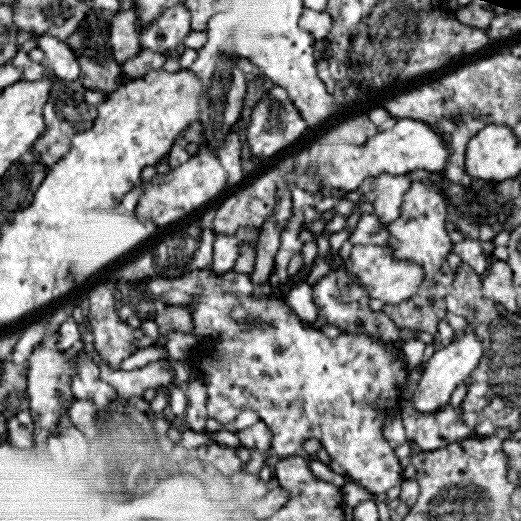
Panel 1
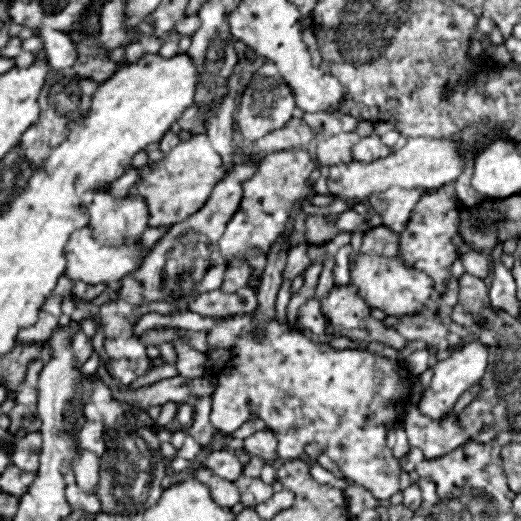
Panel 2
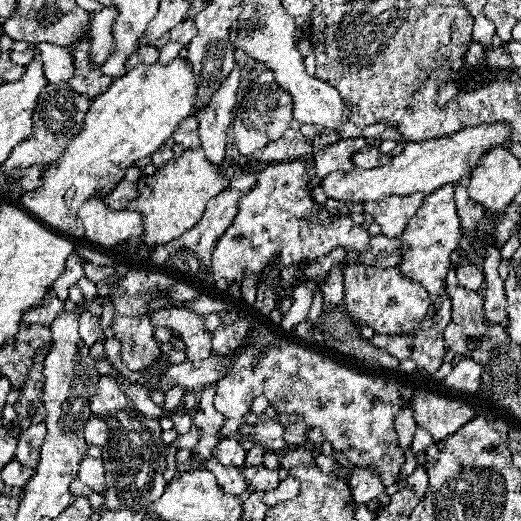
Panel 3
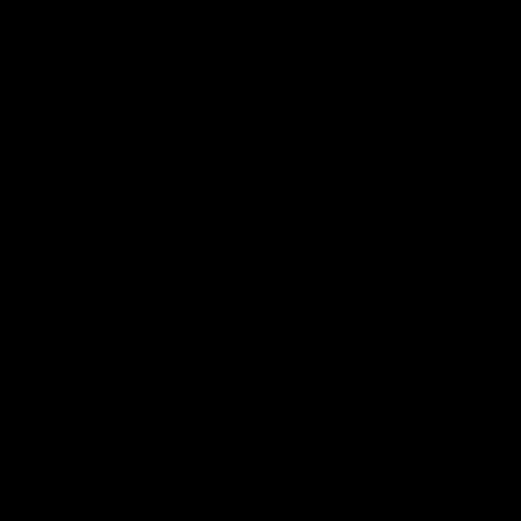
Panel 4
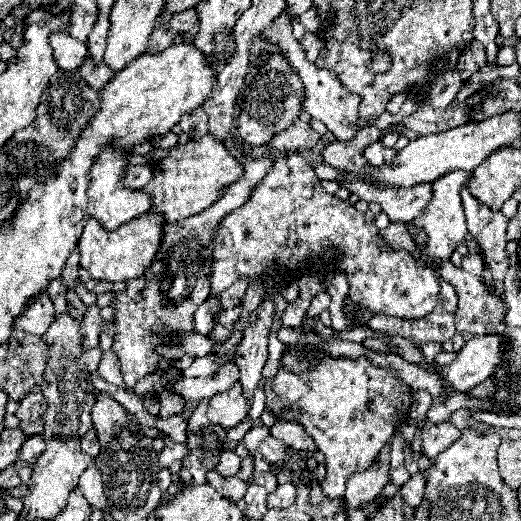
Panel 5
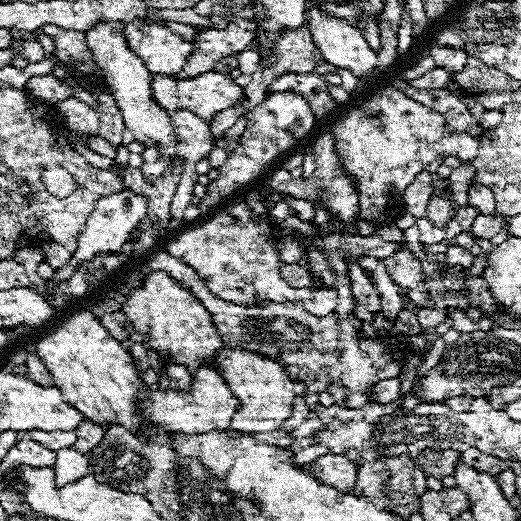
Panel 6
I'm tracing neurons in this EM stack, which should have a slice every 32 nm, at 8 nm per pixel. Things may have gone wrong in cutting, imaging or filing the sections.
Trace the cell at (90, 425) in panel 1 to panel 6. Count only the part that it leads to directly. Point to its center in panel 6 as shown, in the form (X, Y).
(459, 403)

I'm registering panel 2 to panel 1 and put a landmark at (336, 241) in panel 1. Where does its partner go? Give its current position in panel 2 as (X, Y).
(342, 253)

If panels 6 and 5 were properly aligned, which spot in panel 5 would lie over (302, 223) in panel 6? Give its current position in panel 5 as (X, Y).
(278, 316)

